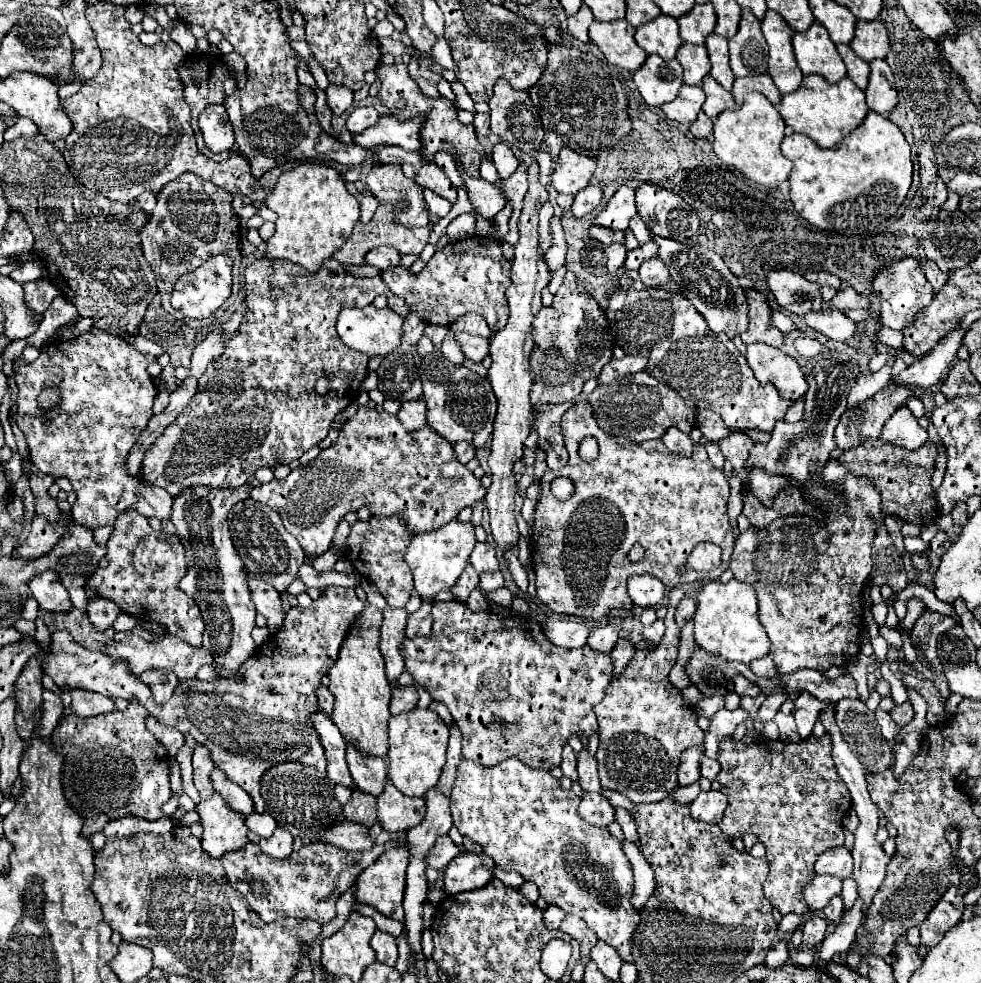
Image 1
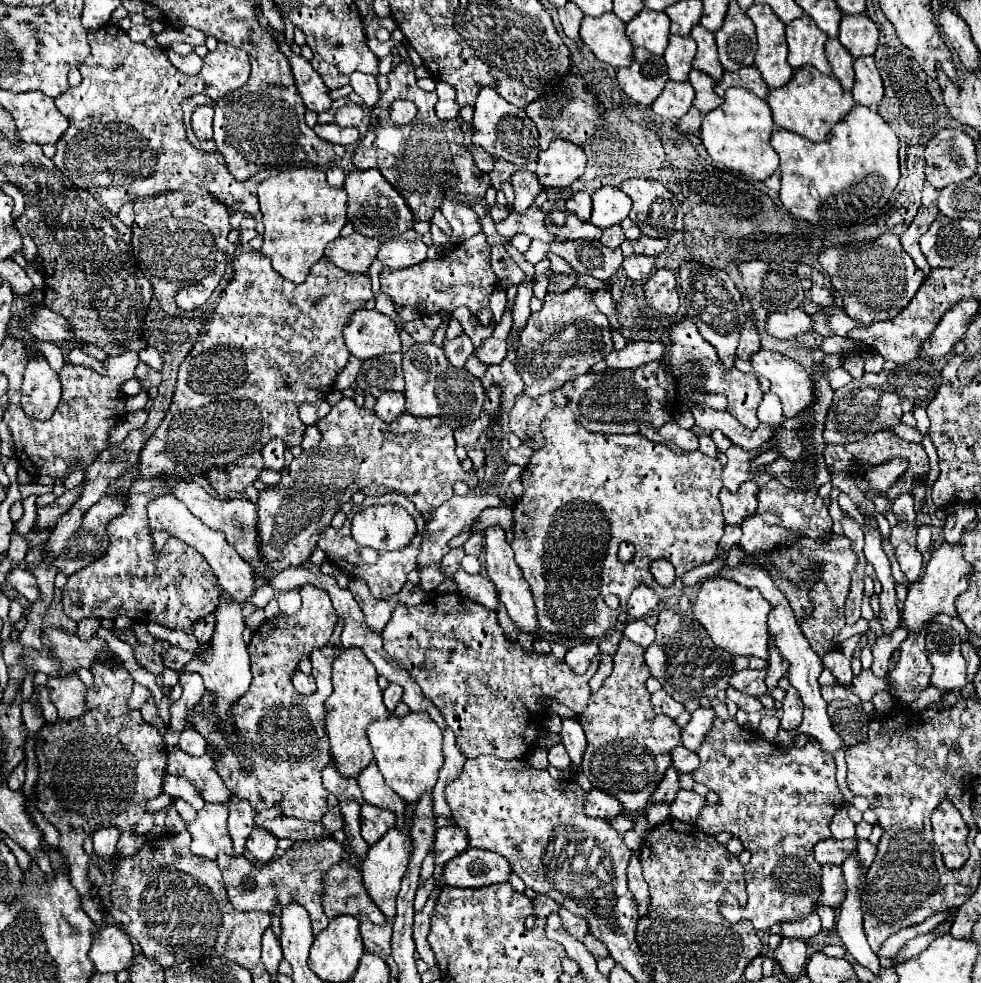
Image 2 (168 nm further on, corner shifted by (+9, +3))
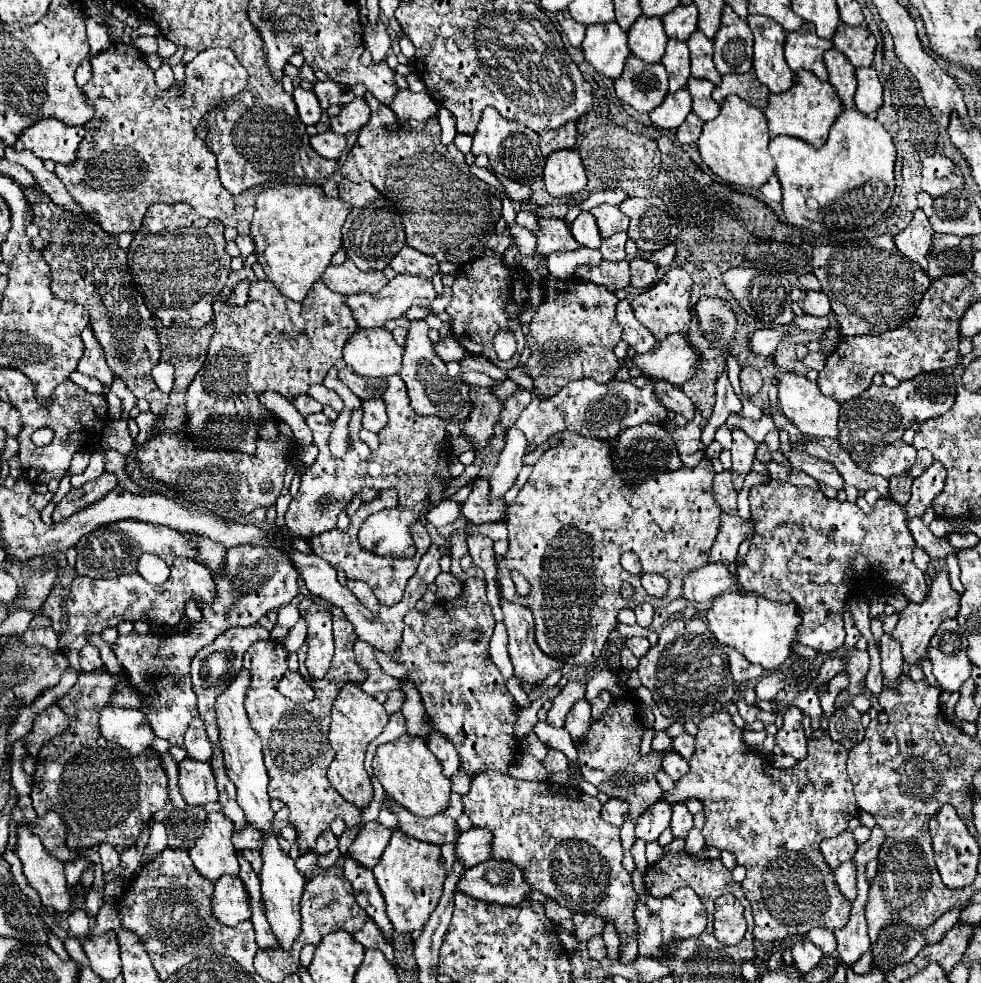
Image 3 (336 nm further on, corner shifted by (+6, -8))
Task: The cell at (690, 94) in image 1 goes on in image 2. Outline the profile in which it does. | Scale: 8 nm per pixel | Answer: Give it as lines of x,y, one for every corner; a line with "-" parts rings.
668,82
664,92
654,100
652,110
668,120
680,120
692,106
694,88
688,82

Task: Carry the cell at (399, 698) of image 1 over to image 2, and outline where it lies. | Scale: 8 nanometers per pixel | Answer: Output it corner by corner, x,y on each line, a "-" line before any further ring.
388,684
388,688
384,690
384,704
388,708
388,712
394,712
396,704
402,700
402,686
398,684

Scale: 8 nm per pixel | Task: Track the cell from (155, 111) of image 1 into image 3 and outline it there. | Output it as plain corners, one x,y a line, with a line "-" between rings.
113,43
107,51
101,51
91,57
93,77
83,87
87,101
93,103
95,115
85,125
85,139
79,147
79,159
73,165
57,165
55,175
65,183
67,191
73,199
89,213
95,215
95,221
109,235
119,235
123,231
137,233
143,221
143,215
151,203
181,203
187,201
195,207
195,211
207,219
219,219
235,213
233,195
221,185
217,175
215,155
209,151
203,139
197,137
195,129
201,117
213,107
217,101
229,99
247,87
247,71
237,61
235,53
229,49
207,49
205,57
197,55
193,63
187,65
187,85
181,91
173,87
169,91
159,91
153,69
145,63
145,55
141,55
133,45

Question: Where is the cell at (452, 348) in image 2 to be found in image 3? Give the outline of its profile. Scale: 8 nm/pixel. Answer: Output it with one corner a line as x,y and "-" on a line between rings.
463,371
459,377
465,379
467,383
473,383
473,385
477,383
477,385
481,385
481,387
495,387
495,385
497,385
495,379
491,379
491,377
485,375
485,373
479,373
479,371

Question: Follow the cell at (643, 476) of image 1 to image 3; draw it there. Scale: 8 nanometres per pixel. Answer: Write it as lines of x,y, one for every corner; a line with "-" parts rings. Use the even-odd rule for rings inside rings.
565,431
561,433
563,435
563,441
559,447
553,447
549,451
545,451
541,455
541,459
533,465
533,473
531,477
527,479
525,487
519,491
517,499
509,505
507,509
507,519
505,519
505,525
509,529
509,549
507,553
503,555
503,559
498,563
497,560
497,583
499,583
499,595
511,603
517,603
517,605
523,605
523,607
529,607
533,617
535,617
535,641
537,645
541,647
541,651
553,659
563,659
565,663
569,665
589,665
593,661
597,661
603,653
603,647
607,643
607,637
611,633
611,629
615,627
617,623
617,613
625,607
633,609
637,603
643,603
643,601
649,601
653,599
653,607
661,607
661,605
669,605
671,601
675,601
679,595
681,595
681,587
683,587
683,577
687,573
691,573
693,569
697,567
703,567
707,565
707,557
709,557
709,551
711,551
711,545
715,543
715,537
717,537
717,531
719,531
719,507
713,503
713,491
711,491
711,481
713,481
713,465
709,461
701,461
697,467
689,469
689,467
681,467
677,471
671,471
671,473
657,473
649,479
645,479
643,483
639,485
633,485
633,487
625,487
619,479
619,475
613,471
613,461
611,461
611,447
607,441
601,441
601,439
589,439
589,437
583,437
583,435
577,435
577,433
571,433
571,431
-
627,551
633,551
639,555
641,559
641,565
643,565
643,573
657,573
657,575
663,575
667,581
669,581
669,589
665,593
665,597
661,599
655,599
655,597
649,597
647,591
643,589
641,585
641,575
631,575
627,573
621,563
619,563
619,557
-
511,571
519,571
529,583
531,583
531,593
527,597
519,597
517,591
515,591
515,585
513,585
513,579
511,579
-
623,583
629,583
633,587
633,597
631,599
623,599
621,597
621,587

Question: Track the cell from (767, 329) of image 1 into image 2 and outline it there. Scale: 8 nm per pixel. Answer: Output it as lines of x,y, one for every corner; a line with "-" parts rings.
748,320
744,322
744,328
740,332
740,342
738,342
738,350
736,354
742,358
742,360
748,360
750,354
758,352
760,350
760,336
758,336
758,328
754,324
754,320

